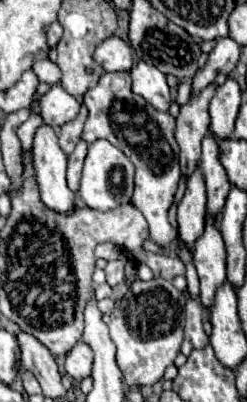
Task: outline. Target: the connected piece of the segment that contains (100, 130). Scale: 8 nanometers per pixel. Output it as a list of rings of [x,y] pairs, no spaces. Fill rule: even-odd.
[[[106,72],[102,74],[102,78],[98,80],[96,86],[92,86],[86,94],[84,94],[84,104],[88,106],[90,114],[88,120],[84,124],[84,132],[82,138],[92,144],[94,140],[108,140],[112,142],[116,148],[120,148],[136,166],[136,188],[134,188],[134,196],[132,196],[132,204],[144,214],[144,218],[150,224],[150,240],[156,242],[160,248],[170,246],[176,240],[176,230],[170,226],[168,222],[168,208],[174,202],[174,194],[178,190],[178,180],[182,176],[180,166],[178,166],[178,144],[174,140],[174,118],[168,112],[160,112],[154,110],[154,106],[150,106],[142,96],[134,94],[130,88],[130,74],[128,72]]]

